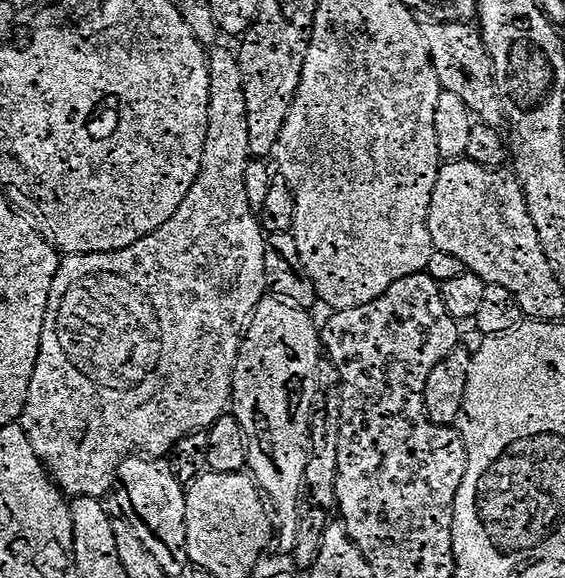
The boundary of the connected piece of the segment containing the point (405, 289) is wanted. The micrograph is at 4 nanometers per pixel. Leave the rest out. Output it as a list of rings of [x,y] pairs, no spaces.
[[[429,273],[403,277],[403,281],[395,281],[395,285],[391,285],[391,289],[387,289],[387,293],[383,293],[377,299],[372,299],[361,307],[330,314],[327,322],[335,331],[323,333],[347,335],[355,345],[359,345],[353,349],[330,349],[327,352],[332,364],[340,364],[344,368],[349,367],[353,361],[361,361],[359,367],[351,369],[348,374],[340,375],[340,381],[385,385],[401,403],[425,403],[427,377],[431,377],[434,367],[446,362],[449,359],[448,355],[457,347],[458,320],[452,319],[446,313],[438,280],[433,280]]]

